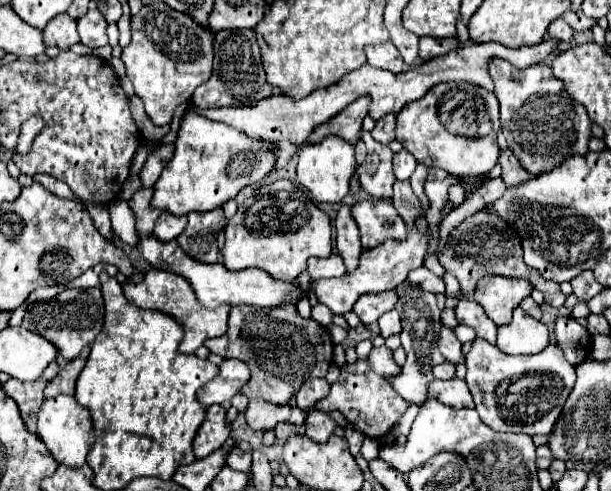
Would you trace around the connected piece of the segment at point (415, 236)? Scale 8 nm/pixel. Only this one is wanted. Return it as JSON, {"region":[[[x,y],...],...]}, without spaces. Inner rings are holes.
{"region":[[[410,227],[408,229],[408,237],[404,241],[384,241],[384,245],[378,245],[376,249],[366,249],[362,251],[360,257],[360,265],[354,273],[344,275],[340,279],[318,279],[312,281],[312,291],[316,293],[316,297],[320,299],[320,303],[324,303],[326,307],[332,309],[332,313],[344,315],[348,311],[352,311],[356,299],[364,293],[380,293],[380,291],[392,291],[396,289],[396,285],[400,285],[408,271],[422,267],[424,263],[424,255],[428,251],[428,243],[430,243],[430,233],[420,231],[418,227]]]}

